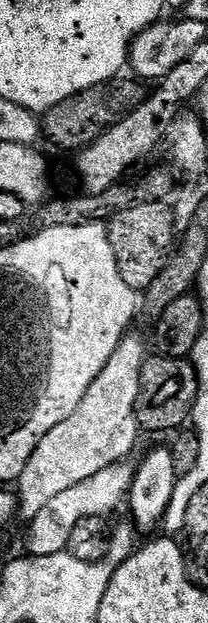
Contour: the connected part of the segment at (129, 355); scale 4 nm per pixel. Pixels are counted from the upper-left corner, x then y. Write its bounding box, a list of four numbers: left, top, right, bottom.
[16,332,147,519]

